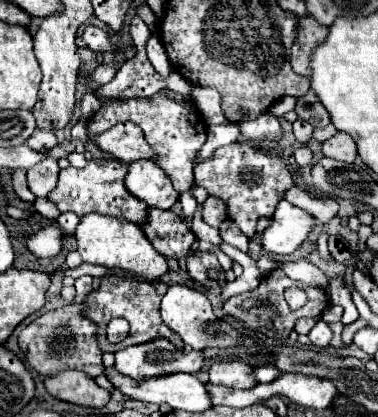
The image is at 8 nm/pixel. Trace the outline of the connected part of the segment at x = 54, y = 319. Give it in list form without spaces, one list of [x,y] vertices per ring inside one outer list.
[[[83,304],[61,306],[57,310],[41,314],[27,328],[23,328],[19,334],[19,348],[35,372],[43,376],[55,376],[63,370],[81,370],[91,378],[97,378],[105,372],[105,366],[101,362],[103,352],[97,344],[97,326],[81,312]]]

